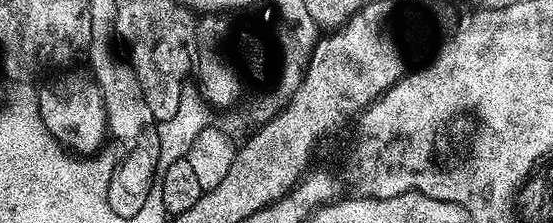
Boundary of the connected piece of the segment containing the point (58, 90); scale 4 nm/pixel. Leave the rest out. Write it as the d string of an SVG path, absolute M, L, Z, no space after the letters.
M65 72L56 83L38 93L40 116L57 140L81 156L95 154L108 135L104 95L95 78L84 73Z

